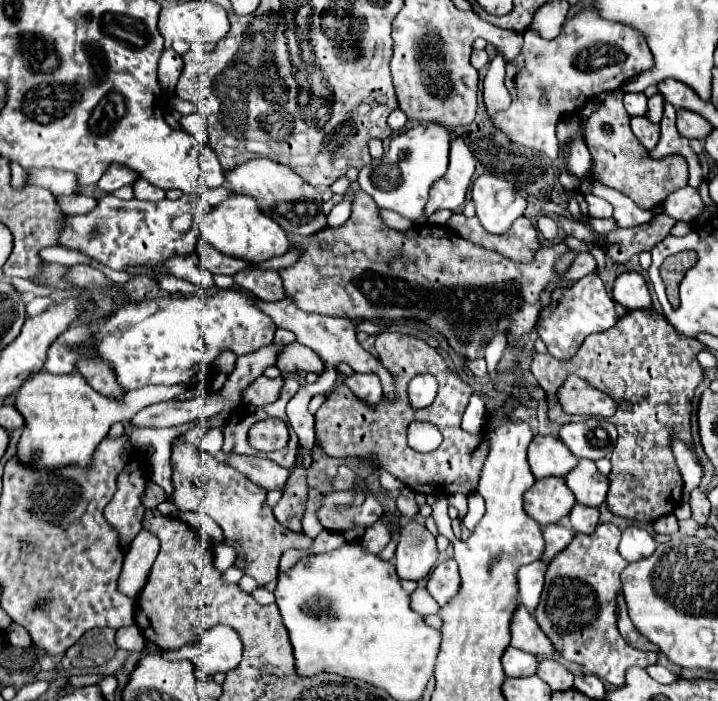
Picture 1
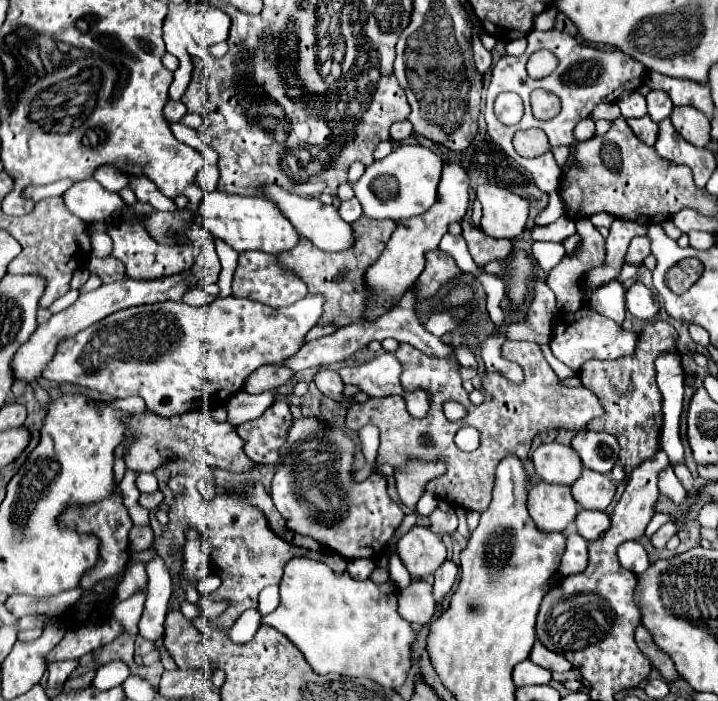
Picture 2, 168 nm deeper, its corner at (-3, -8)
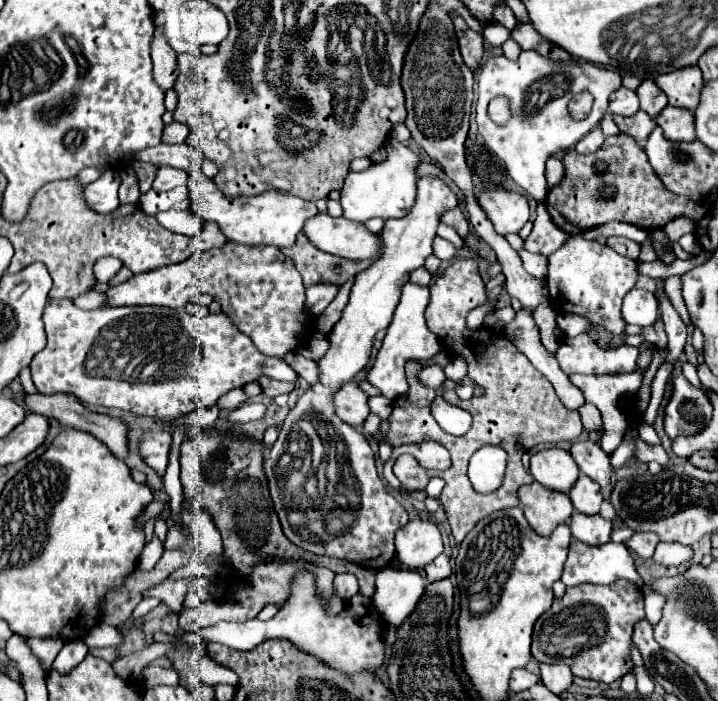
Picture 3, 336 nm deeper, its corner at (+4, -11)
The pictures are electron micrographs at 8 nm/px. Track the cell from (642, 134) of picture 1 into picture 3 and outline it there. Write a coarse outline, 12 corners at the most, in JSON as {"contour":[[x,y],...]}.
{"contour":[[645,111],[631,117],[613,115],[623,133],[639,145],[651,135],[655,121]]}

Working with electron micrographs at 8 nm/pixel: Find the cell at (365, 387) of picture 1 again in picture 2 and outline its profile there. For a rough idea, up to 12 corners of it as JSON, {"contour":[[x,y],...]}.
{"contour":[[388,352],[338,374],[372,398],[402,392],[400,360]]}

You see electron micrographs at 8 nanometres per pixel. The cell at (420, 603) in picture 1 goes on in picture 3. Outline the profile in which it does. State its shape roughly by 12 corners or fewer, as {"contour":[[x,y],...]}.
{"contour":[[379,569],[373,603],[389,625],[417,609],[425,579]]}

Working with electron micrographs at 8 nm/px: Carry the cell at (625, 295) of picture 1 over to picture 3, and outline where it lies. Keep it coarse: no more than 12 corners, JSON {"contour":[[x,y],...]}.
{"contour":[[633,289],[621,307],[629,325],[647,327],[659,317],[653,293]]}

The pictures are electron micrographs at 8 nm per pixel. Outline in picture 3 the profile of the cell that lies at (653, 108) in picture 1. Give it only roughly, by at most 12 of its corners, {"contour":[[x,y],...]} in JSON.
{"contour":[[645,79],[637,97],[655,119],[667,105],[665,93]]}

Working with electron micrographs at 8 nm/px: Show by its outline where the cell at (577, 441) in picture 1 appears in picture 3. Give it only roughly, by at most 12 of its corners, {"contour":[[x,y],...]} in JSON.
{"contour":[[589,439],[571,445],[571,455],[601,487],[611,477],[609,455]]}

